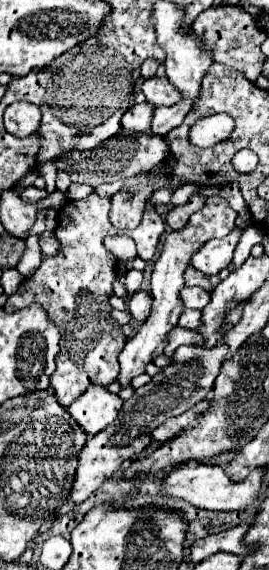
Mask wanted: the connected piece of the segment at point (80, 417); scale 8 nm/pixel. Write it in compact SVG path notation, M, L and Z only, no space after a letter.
M88 388L70 404L68 414L88 436L94 436L114 422L120 408L122 400L116 394L110 394L106 388Z

